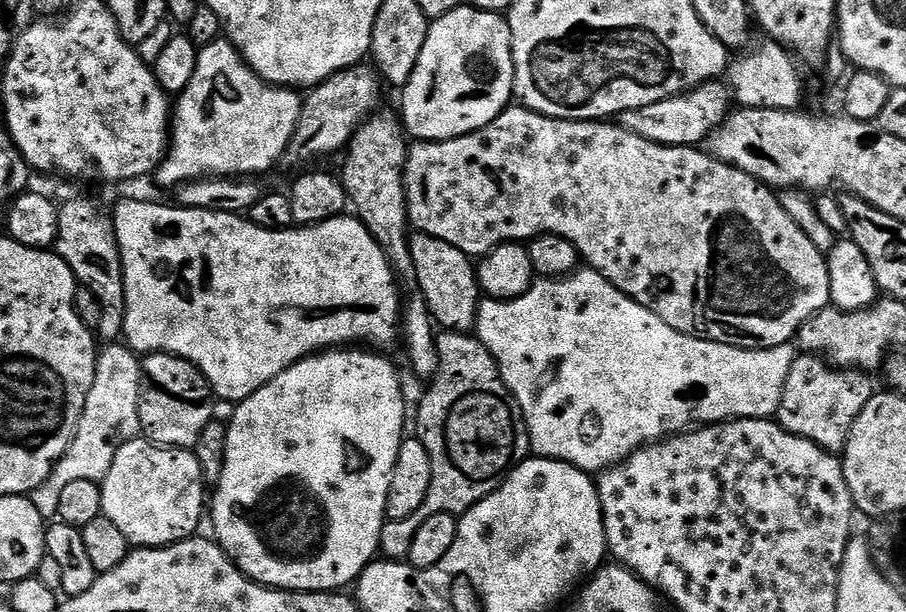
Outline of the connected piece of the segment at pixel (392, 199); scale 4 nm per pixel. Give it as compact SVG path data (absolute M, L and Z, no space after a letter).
M380 110L369 116L352 135L352 141L348 144L346 155L343 157L345 160L342 179L344 188L348 191L349 205L354 209L355 215L370 230L378 246L382 246L403 291L413 292L413 296L409 300L407 297L402 308L402 344L404 340L404 348L408 351L413 374L421 376L424 382L428 382L438 370L436 349L438 328L424 297L416 294L420 291L420 283L412 257L408 199L404 189L404 167L408 161L410 140L401 117L395 111L392 111L393 113L384 111Z

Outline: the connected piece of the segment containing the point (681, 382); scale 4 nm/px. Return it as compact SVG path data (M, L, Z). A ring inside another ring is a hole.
M587 266L563 277L540 278L532 285L532 289L516 300L494 300L484 298L480 301L480 313L476 315L475 335L490 350L490 354L500 366L500 377L504 385L512 391L512 397L524 415L528 433L532 439L532 452L545 460L561 460L580 468L589 474L599 474L605 468L619 464L627 456L633 456L645 444L657 443L669 436L683 433L689 426L707 426L734 420L758 420L772 418L779 413L782 390L786 386L786 378L790 374L790 366L796 361L797 349L791 343L777 348L735 348L729 344L717 344L714 340L702 340L698 336L687 336L674 326L662 322L658 314L654 314L638 301L631 300L625 292L619 292L602 274ZM593 416L600 425L596 428L596 437L591 440L584 433L588 419Z

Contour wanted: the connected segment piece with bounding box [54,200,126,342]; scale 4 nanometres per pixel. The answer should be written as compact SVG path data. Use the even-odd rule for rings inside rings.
M68 200L59 205L60 221L54 251L70 266L81 285L89 287L102 304L102 322L98 336L104 342L116 342L124 335L124 271L120 261L120 247L116 241L116 227L111 215L103 212L92 200Z

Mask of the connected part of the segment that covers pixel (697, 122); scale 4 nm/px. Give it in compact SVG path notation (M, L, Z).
M709 82L690 92L679 96L671 96L662 102L654 102L650 106L635 108L629 112L621 112L618 123L622 128L629 128L634 134L646 138L650 142L669 144L679 148L700 146L711 137L712 133L728 119L734 108L734 96L727 83Z

